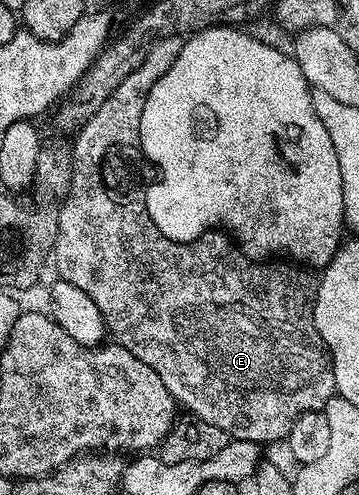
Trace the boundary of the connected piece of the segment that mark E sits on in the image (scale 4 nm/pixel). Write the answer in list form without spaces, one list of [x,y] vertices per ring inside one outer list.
[[[160,37],[145,55],[145,63],[141,63],[141,67],[137,67],[129,75],[125,75],[125,79],[121,79],[117,91],[113,91],[113,95],[109,95],[109,99],[105,99],[105,103],[101,103],[101,107],[97,107],[97,111],[93,111],[90,119],[77,130],[75,145],[73,144],[71,152],[71,186],[68,187],[68,191],[58,207],[59,230],[53,250],[53,265],[55,261],[55,269],[59,272],[58,276],[62,280],[73,283],[73,287],[81,287],[81,291],[85,291],[85,295],[89,295],[89,299],[93,299],[97,303],[110,336],[118,344],[125,346],[130,353],[137,355],[137,359],[141,359],[141,363],[149,363],[149,367],[153,367],[153,371],[157,371],[157,375],[161,375],[161,383],[165,383],[169,395],[173,395],[175,402],[182,408],[184,405],[187,408],[184,410],[190,416],[205,419],[205,423],[213,423],[213,427],[221,427],[221,431],[225,431],[228,438],[236,441],[254,441],[256,445],[263,447],[266,446],[266,441],[281,440],[282,442],[287,439],[299,416],[305,415],[306,412],[322,410],[329,398],[336,396],[335,368],[331,362],[331,353],[327,350],[327,344],[323,342],[319,332],[315,330],[316,274],[295,263],[272,263],[270,260],[251,261],[241,252],[238,244],[223,231],[202,233],[200,237],[195,239],[195,257],[189,257],[189,263],[193,263],[191,267],[177,267],[173,263],[165,263],[165,259],[161,259],[161,263],[157,263],[157,265],[151,261],[143,261],[143,257],[141,257],[141,261],[137,261],[137,257],[129,257],[129,247],[133,249],[133,245],[123,243],[125,235],[121,235],[121,231],[123,231],[121,217],[111,213],[111,203],[109,203],[109,199],[103,191],[101,179],[99,179],[99,159],[105,153],[105,147],[109,147],[113,143],[133,143],[135,141],[135,129],[141,127],[141,111],[145,107],[145,99],[149,95],[153,83],[157,83],[157,79],[161,79],[161,75],[165,75],[165,71],[169,71],[169,67],[173,67],[173,59],[177,59],[183,42],[184,38],[182,37]]]

